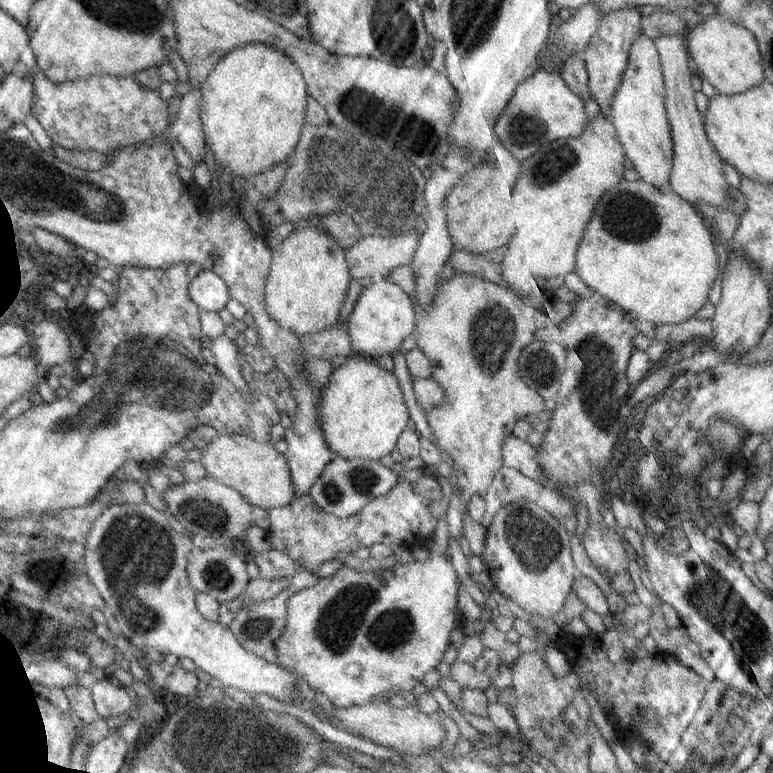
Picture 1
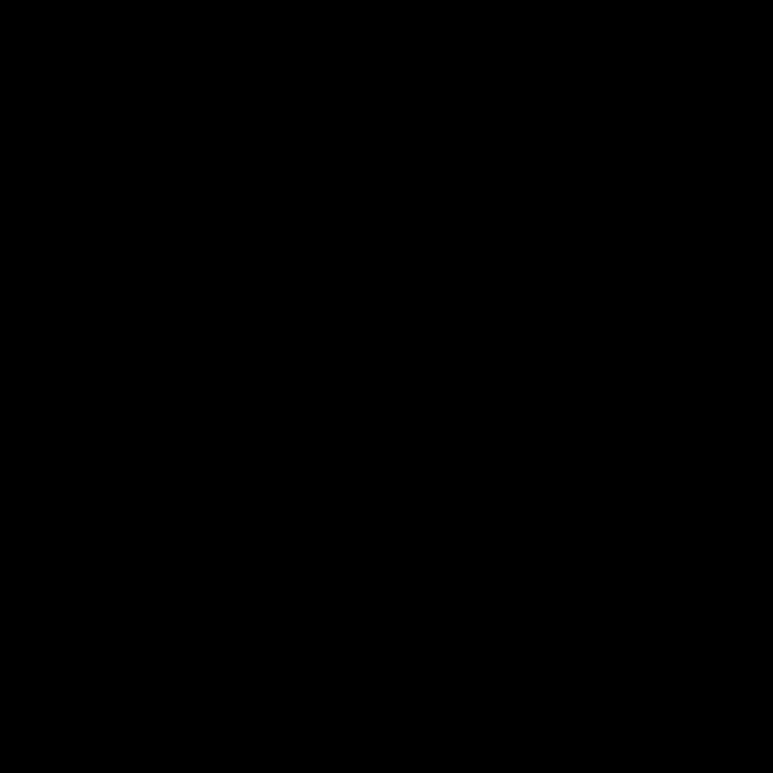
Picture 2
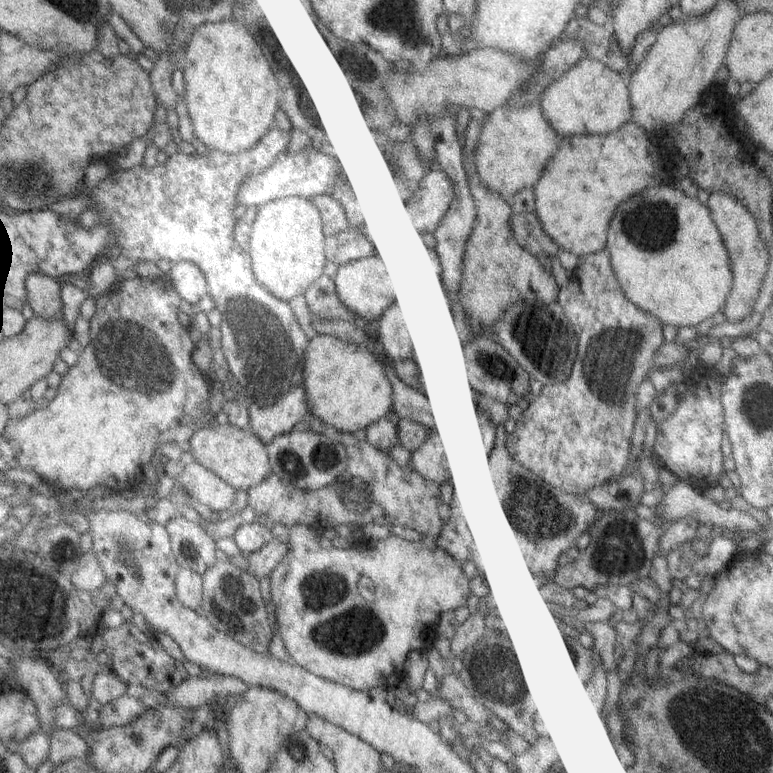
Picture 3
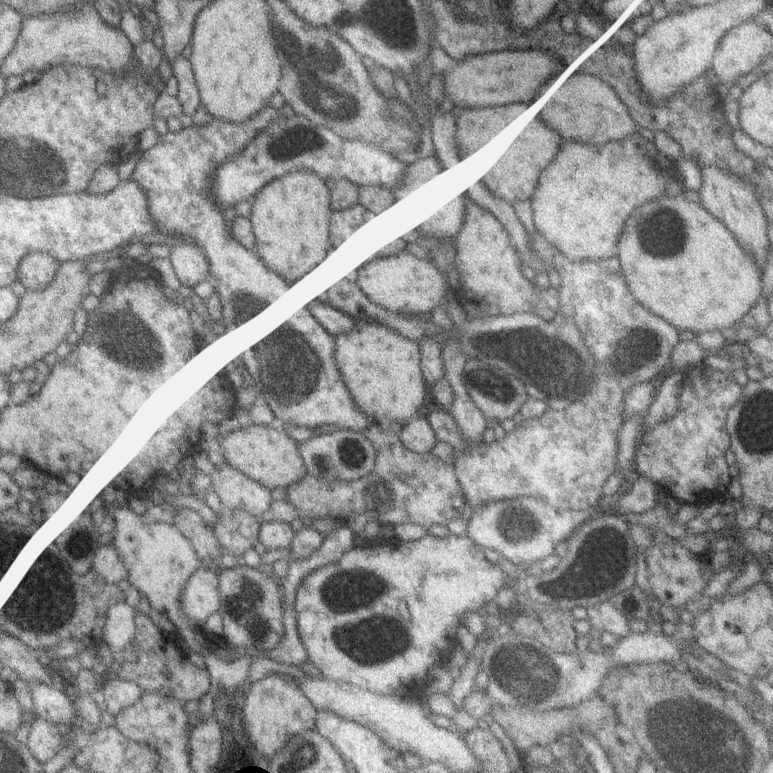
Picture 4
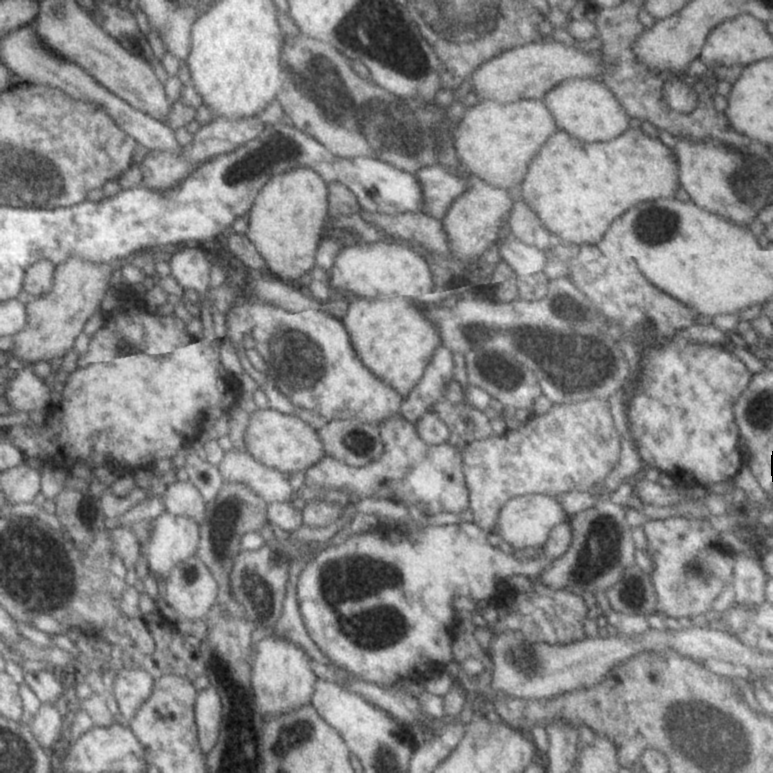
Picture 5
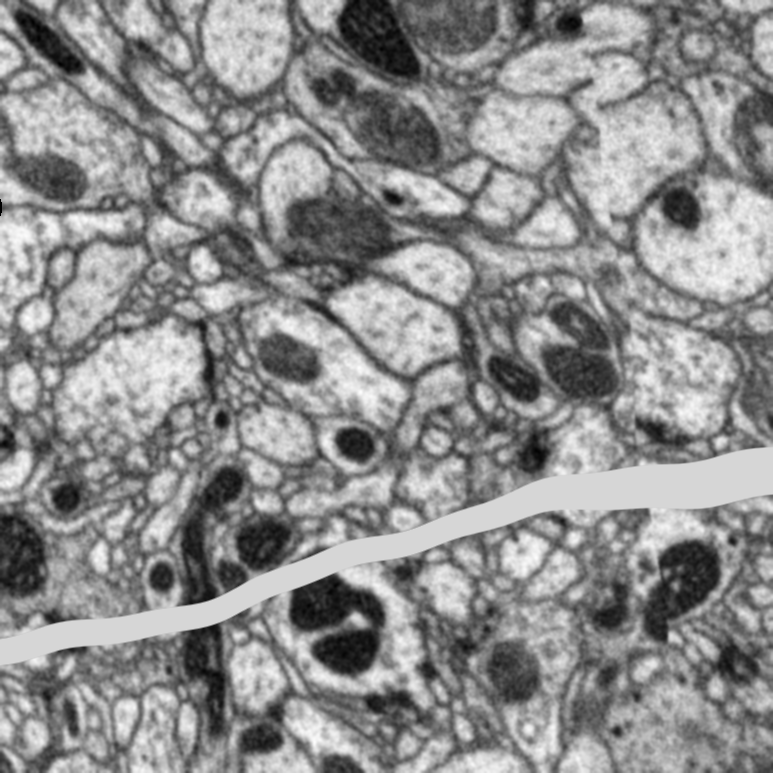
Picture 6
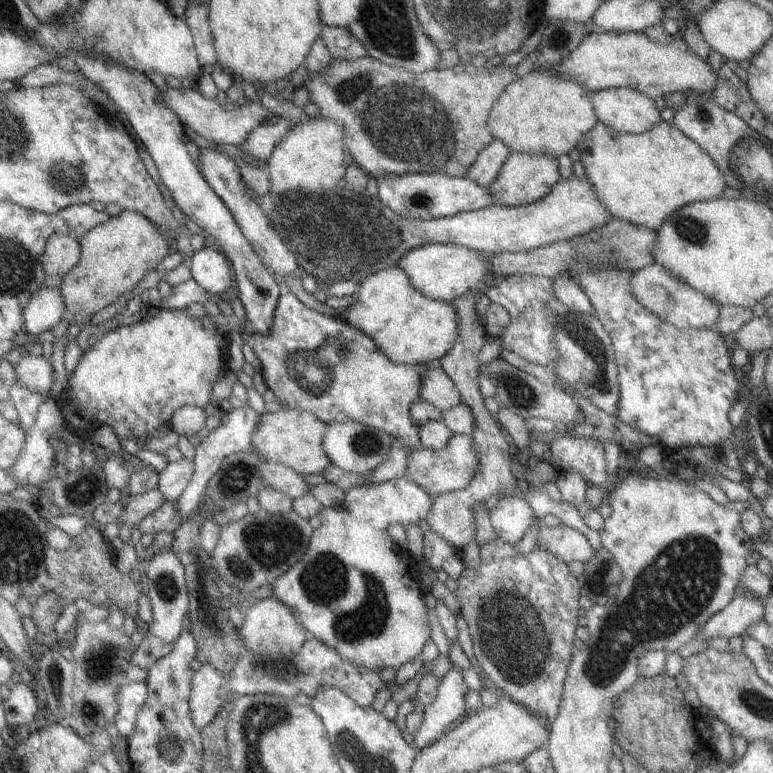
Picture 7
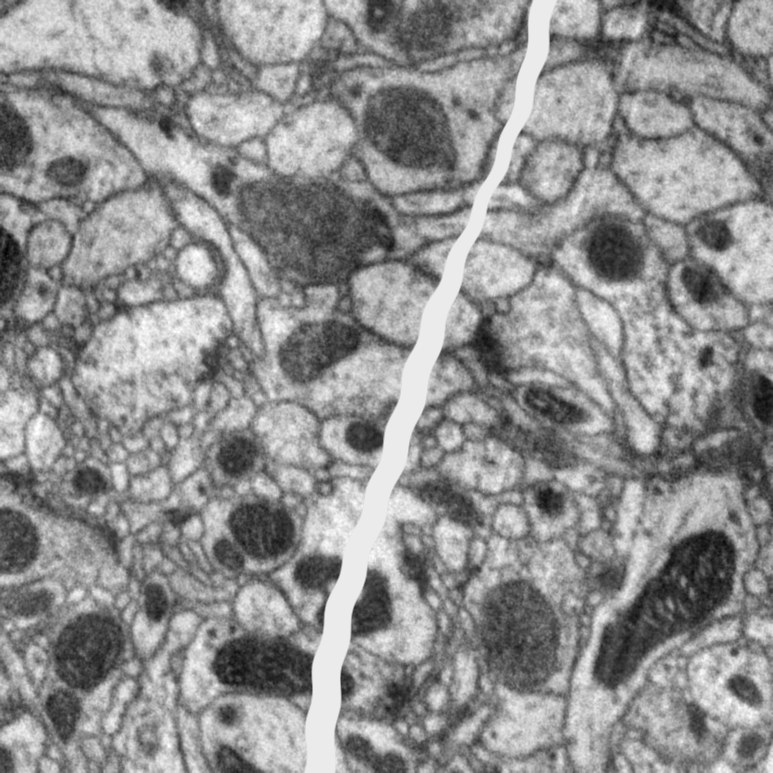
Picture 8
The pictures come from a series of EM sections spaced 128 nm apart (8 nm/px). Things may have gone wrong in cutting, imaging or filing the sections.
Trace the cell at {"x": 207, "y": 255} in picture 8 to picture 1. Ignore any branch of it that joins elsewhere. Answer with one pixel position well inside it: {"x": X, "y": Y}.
{"x": 208, "y": 293}

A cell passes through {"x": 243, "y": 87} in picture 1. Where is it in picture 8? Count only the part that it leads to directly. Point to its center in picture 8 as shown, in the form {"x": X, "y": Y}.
{"x": 269, "y": 4}

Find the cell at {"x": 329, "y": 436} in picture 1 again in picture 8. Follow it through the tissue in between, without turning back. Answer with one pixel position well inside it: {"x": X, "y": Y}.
{"x": 399, "y": 304}

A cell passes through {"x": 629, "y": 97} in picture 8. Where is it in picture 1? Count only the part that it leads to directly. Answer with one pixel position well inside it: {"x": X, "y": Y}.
{"x": 543, "y": 109}

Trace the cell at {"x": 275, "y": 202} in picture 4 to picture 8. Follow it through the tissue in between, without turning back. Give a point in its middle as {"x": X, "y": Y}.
{"x": 312, "y": 141}

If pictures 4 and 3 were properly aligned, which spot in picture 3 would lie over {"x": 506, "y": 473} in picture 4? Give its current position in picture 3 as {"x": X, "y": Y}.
{"x": 515, "y": 460}

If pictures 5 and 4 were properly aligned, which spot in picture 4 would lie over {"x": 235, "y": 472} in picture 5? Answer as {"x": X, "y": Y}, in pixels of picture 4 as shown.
{"x": 232, "y": 484}

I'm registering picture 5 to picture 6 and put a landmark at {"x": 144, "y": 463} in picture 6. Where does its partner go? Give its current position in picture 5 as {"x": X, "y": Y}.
{"x": 163, "y": 466}

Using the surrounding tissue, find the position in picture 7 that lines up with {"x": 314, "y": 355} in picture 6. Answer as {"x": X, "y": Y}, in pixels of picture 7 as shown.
{"x": 318, "y": 362}

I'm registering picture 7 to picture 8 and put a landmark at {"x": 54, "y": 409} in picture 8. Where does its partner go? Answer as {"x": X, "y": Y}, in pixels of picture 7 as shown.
{"x": 56, "y": 410}

